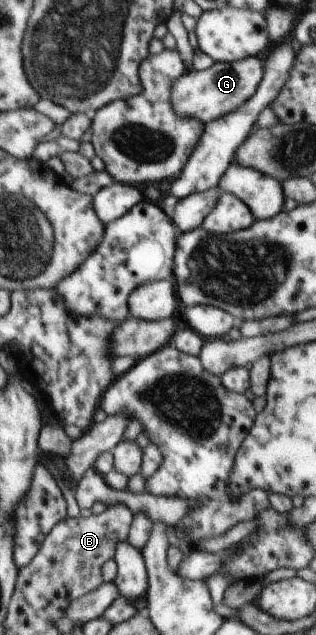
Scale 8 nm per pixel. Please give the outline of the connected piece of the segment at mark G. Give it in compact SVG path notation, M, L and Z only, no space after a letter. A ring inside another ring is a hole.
M257 57L232 63L214 63L202 71L191 69L172 82L173 110L182 119L197 119L207 125L241 108L255 94L263 75L264 67Z

